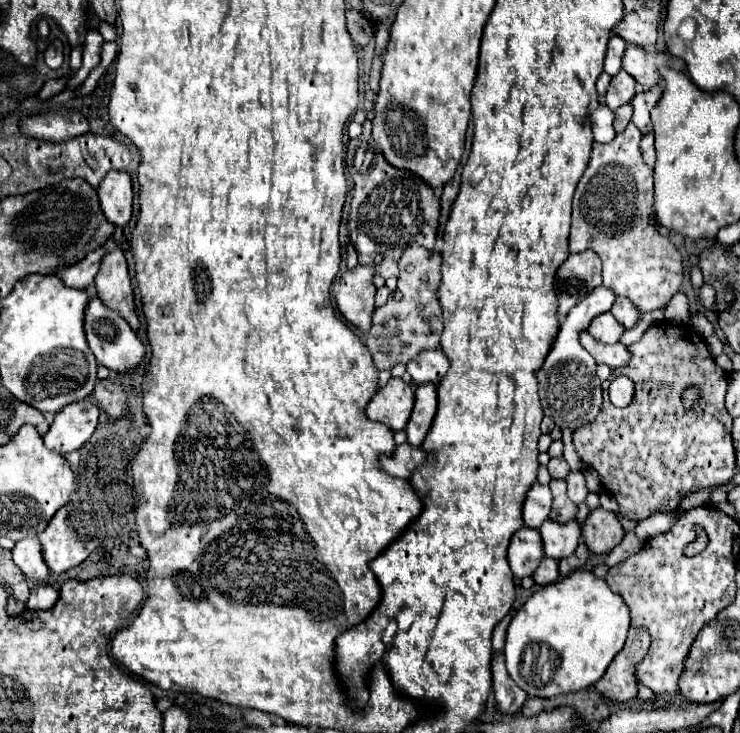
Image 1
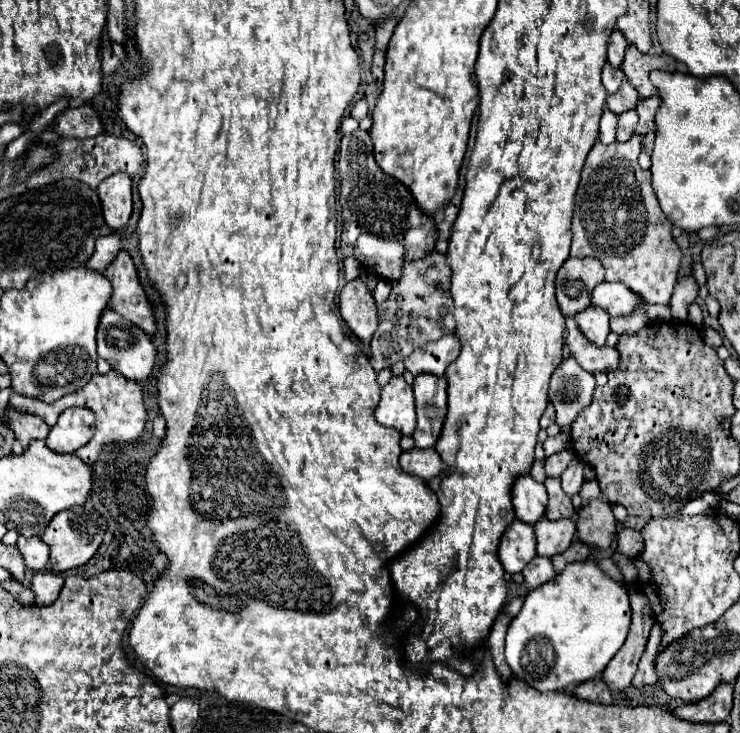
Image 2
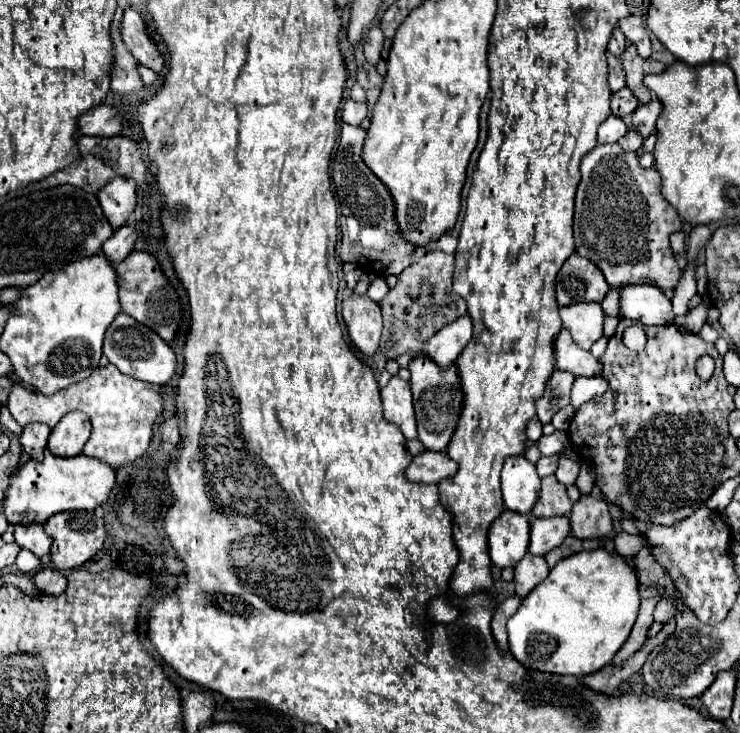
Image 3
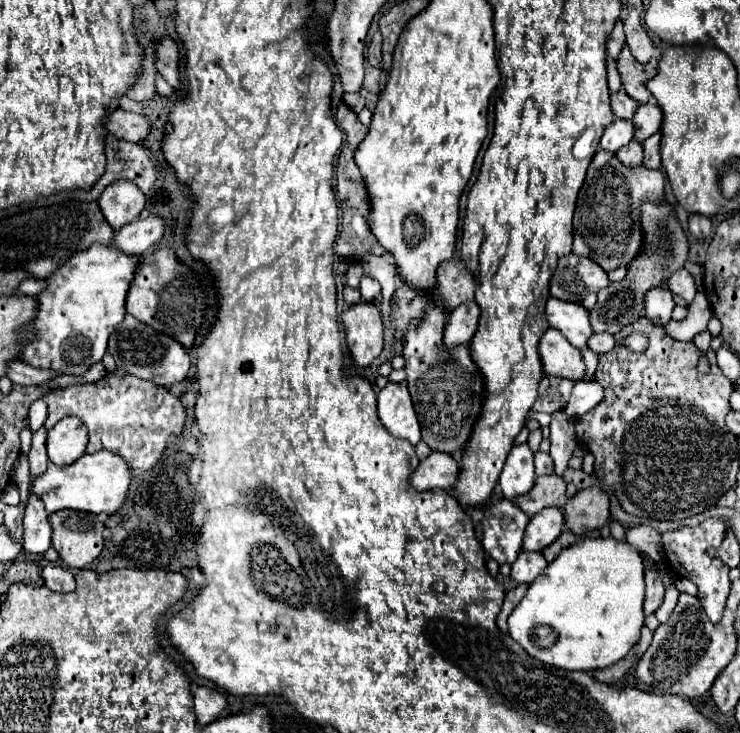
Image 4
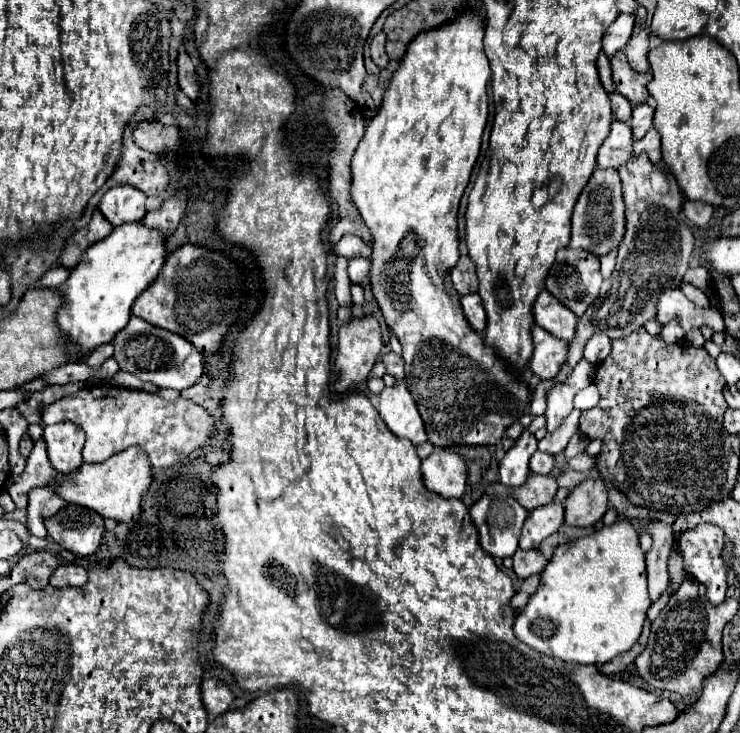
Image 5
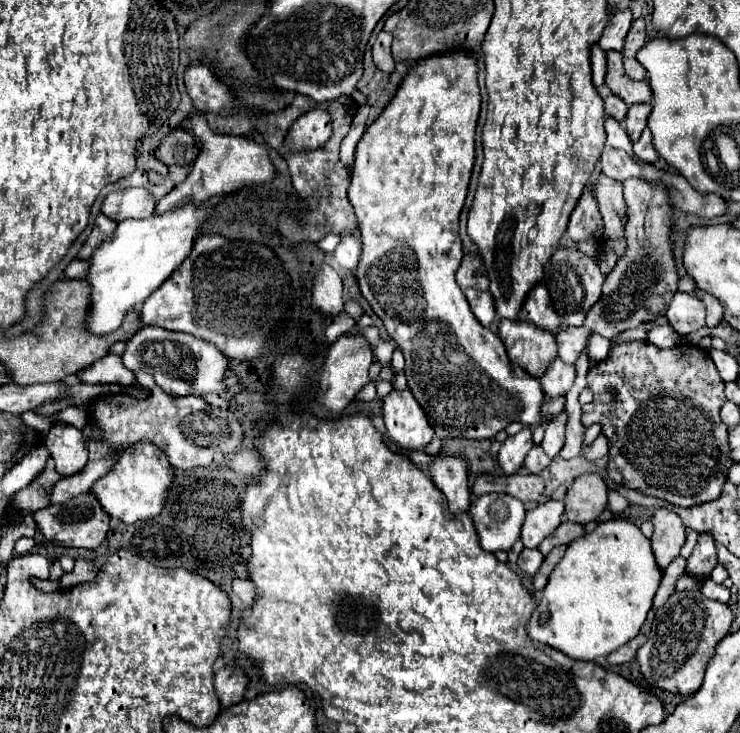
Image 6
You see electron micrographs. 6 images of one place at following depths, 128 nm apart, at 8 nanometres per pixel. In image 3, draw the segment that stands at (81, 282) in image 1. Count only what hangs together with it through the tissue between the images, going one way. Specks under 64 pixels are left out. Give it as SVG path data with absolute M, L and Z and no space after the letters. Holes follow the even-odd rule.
M122 226L118 228L112 238L108 238L102 246L102 254L108 256L108 260L112 264L120 264L132 250L134 250L134 244L138 240L138 232L134 226Z

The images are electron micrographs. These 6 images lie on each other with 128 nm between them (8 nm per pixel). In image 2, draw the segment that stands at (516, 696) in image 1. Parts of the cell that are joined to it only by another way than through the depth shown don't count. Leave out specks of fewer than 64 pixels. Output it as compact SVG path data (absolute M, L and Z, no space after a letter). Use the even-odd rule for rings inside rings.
M500 612L498 618L494 620L492 628L490 628L490 634L486 638L486 644L488 644L488 650L494 658L494 664L496 664L496 670L500 672L500 676L504 680L508 680L512 676L512 670L510 666L506 664L506 658L504 658L504 636L506 636L506 628L510 624L512 618L508 618L508 614Z

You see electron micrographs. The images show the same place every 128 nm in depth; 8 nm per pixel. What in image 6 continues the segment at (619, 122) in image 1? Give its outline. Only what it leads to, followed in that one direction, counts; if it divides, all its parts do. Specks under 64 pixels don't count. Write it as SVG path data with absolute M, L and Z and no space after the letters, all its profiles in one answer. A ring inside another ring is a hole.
M632 178L624 182L624 198L628 204L628 256L618 260L614 270L608 274L602 298L590 308L584 326L570 326L556 334L558 356L566 364L576 362L586 344L588 332L612 338L632 326L652 322L654 318L666 314L672 296L678 292L678 274L670 244L672 206L668 204L666 192L652 184L644 184L644 180Z

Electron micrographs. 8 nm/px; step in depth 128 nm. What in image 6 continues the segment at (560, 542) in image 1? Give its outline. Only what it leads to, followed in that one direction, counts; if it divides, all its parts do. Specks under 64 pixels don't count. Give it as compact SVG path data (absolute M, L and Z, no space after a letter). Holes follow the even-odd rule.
M548 500L526 512L526 522L522 526L522 542L528 548L538 548L538 544L548 538L564 518L564 504L558 500Z

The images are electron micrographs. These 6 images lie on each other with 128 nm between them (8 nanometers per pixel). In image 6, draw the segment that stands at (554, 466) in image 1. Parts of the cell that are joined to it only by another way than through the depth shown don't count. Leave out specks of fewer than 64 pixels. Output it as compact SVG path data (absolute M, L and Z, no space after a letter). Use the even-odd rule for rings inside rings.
M534 446L534 448L528 452L526 460L524 460L524 468L526 468L528 472L532 472L532 474L538 474L538 472L544 470L548 464L550 464L550 458L544 454L544 450L542 450L540 446Z

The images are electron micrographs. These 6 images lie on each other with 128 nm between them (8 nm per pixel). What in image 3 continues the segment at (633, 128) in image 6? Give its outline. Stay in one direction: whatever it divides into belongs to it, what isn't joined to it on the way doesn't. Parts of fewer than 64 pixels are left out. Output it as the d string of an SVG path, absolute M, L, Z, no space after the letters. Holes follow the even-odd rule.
M656 98L650 104L640 104L636 112L630 116L632 128L636 128L642 134L642 138L648 138L656 130L656 118L660 110L662 110L662 104Z

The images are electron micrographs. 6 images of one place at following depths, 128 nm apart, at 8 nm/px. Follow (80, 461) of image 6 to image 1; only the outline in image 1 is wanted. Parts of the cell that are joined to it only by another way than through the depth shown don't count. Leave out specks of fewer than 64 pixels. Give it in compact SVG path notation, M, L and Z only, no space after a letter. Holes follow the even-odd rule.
M80 400L76 404L66 406L54 416L48 434L44 436L44 444L58 454L66 454L78 450L96 430L100 410L90 400Z

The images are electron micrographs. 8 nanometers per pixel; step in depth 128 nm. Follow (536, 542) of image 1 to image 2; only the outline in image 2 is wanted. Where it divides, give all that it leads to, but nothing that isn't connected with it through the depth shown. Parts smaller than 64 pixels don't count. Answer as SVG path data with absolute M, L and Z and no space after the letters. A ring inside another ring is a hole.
M514 520L500 538L498 558L508 574L520 572L536 556L536 536L532 524Z

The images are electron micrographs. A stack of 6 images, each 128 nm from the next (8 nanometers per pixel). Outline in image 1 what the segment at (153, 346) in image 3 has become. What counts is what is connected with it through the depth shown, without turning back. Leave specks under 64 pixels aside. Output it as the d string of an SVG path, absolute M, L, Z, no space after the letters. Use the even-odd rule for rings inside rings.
M92 296L90 304L88 304L88 314L86 314L86 338L88 344L98 360L98 364L106 366L108 370L116 370L116 372L128 372L134 370L146 356L146 346L142 344L142 340L138 338L136 332L132 332L132 328L120 318L120 314L116 314L114 310L106 308L96 296Z

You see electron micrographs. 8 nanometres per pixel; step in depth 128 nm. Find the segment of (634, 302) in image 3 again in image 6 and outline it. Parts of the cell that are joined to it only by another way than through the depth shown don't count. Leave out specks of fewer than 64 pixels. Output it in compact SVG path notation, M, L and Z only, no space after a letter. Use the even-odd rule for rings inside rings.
M678 292L666 312L672 328L680 334L686 336L690 332L696 332L706 326L706 308L704 304L692 296L692 294L682 294Z

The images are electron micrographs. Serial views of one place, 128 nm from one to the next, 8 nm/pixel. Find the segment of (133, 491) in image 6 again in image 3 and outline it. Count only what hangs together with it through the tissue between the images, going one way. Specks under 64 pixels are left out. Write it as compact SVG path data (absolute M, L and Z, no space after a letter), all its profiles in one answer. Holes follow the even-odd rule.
M46 450L46 454L44 454L44 462L34 462L34 460L30 460L30 462L26 462L26 464L24 464L24 466L22 466L22 468L20 468L12 478L10 478L8 490L4 492L4 494L6 494L4 514L6 514L8 522L32 522L32 520L36 520L36 518L38 518L38 508L42 508L42 506L58 506L58 512L66 512L66 510L94 510L96 506L100 506L100 504L104 504L104 502L108 500L108 496L110 496L110 492L112 492L114 484L116 484L116 470L114 470L112 466L108 466L106 462L102 462L102 460L98 460L98 458L92 458L92 456L84 456L84 454L74 456L74 458L58 458L58 456L48 454L48 450Z

